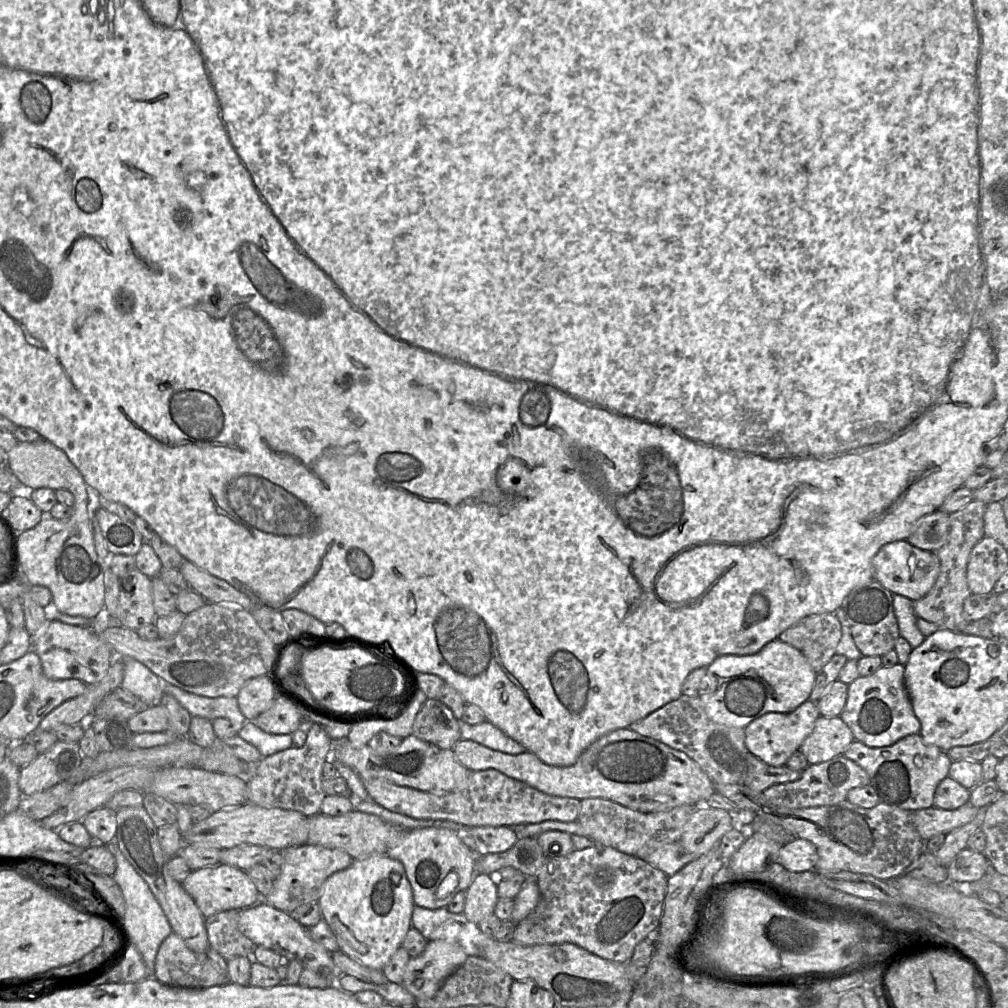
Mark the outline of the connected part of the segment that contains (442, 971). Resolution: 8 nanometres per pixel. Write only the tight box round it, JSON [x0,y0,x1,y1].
[401,941,467,999]

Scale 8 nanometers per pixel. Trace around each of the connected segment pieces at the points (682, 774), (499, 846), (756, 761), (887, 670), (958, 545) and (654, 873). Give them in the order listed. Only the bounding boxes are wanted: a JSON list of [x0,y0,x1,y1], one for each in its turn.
[[453,728,715,813],[462,826,518,856],[742,753,801,793],[840,666,921,747],[913,500,987,632],[513,845,667,962]]

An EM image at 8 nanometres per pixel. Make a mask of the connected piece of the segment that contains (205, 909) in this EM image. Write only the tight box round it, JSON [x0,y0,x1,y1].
[182,864,262,918]

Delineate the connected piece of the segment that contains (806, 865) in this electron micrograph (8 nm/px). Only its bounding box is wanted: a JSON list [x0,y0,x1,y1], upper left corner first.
[778,838,817,872]

